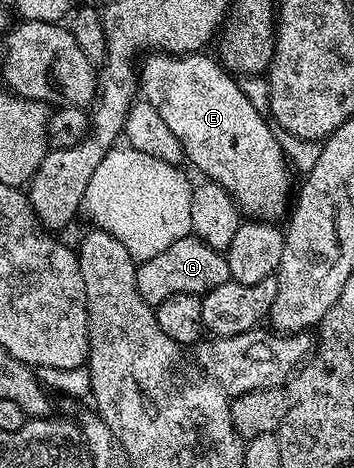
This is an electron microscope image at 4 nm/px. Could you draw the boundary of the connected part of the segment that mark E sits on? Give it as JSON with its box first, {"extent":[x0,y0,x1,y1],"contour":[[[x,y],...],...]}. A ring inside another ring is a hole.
{"extent":[139,52,291,220],"contour":[[[205,52],[150,53],[146,57],[149,59],[139,66],[140,93],[144,101],[149,102],[151,108],[159,112],[159,116],[163,116],[167,128],[171,128],[171,132],[179,136],[179,144],[185,150],[185,158],[193,161],[194,168],[202,170],[208,181],[219,183],[236,200],[242,215],[253,220],[284,219],[291,202],[289,166],[285,163],[285,154],[281,151],[280,144],[273,139],[274,127],[267,121],[266,115],[260,114],[255,104],[251,104],[249,97],[241,91],[240,81],[226,70],[216,57],[208,58],[207,55]]]}

